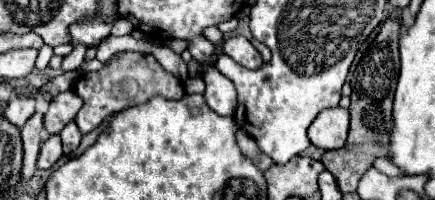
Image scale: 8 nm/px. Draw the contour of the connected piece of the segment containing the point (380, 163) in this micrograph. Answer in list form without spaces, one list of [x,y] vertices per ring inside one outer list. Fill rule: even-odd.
[[[376,158],[374,160],[374,166],[376,169],[386,174],[387,176],[401,176],[403,172],[400,172],[392,162],[388,162],[386,158]]]

